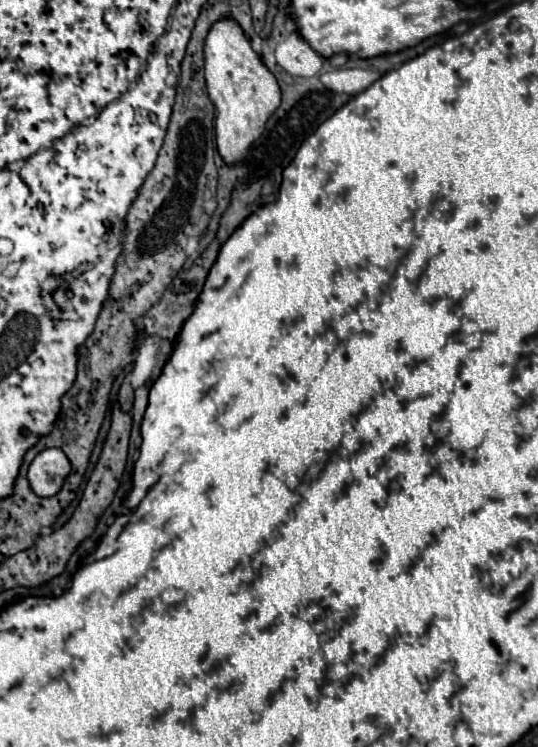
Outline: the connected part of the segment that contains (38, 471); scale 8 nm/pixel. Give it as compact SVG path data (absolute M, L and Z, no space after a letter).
M55 447L41 451L27 471L29 485L39 497L51 497L53 493L59 493L67 475L69 459L65 453L61 453L61 449Z

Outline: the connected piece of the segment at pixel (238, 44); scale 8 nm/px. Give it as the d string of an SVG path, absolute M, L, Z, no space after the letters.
M231 17L215 21L205 37L205 83L215 105L217 149L229 165L243 161L249 145L261 135L265 121L281 103L281 91L273 73L253 51L241 25Z

